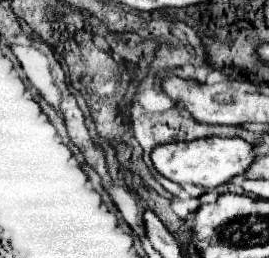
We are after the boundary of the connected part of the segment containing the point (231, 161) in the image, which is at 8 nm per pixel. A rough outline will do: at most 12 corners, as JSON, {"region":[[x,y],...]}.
{"region":[[241,138],[159,144],[157,172],[215,188],[253,162]]}

